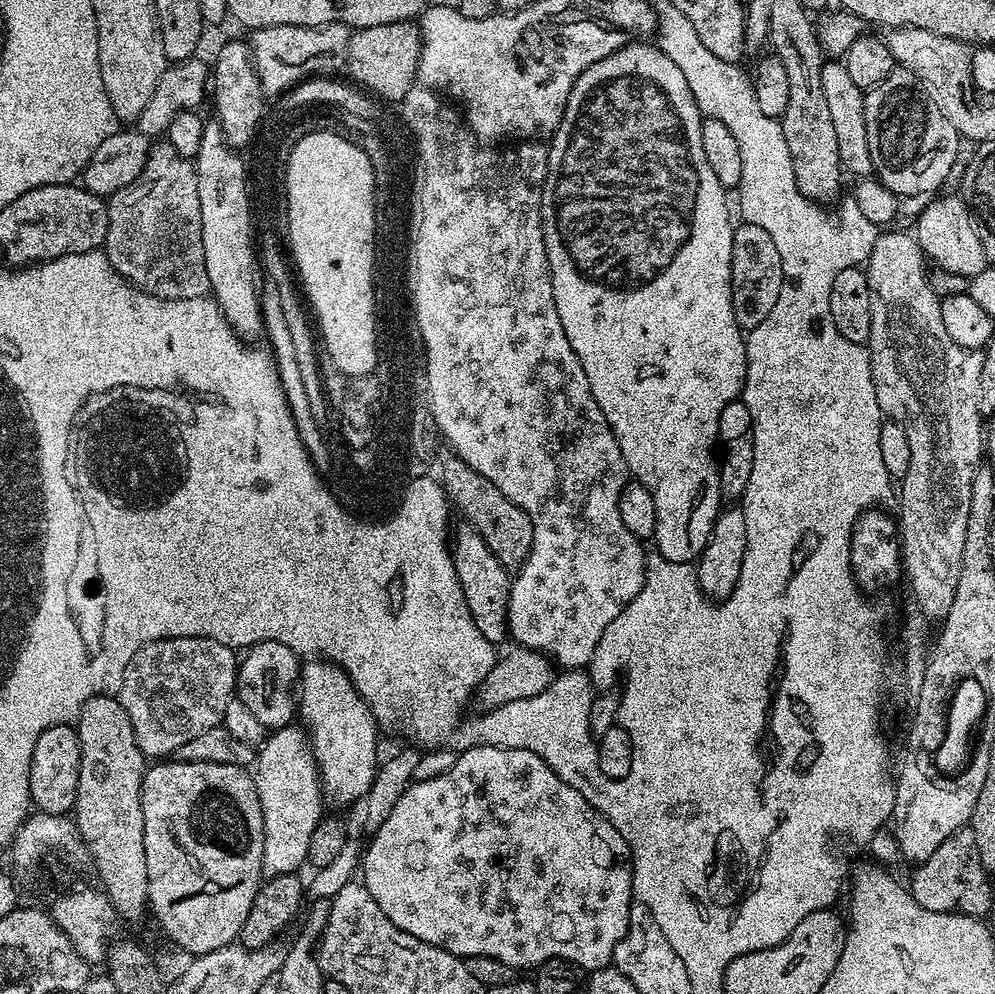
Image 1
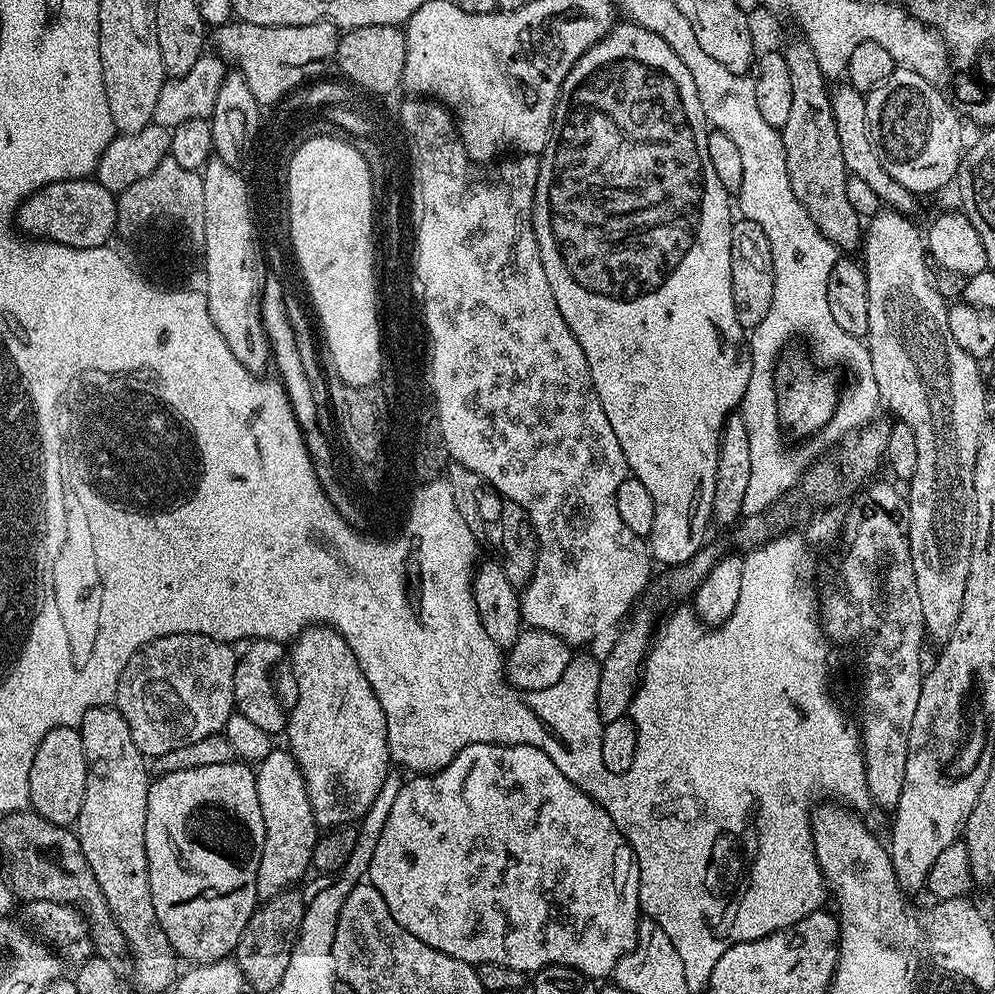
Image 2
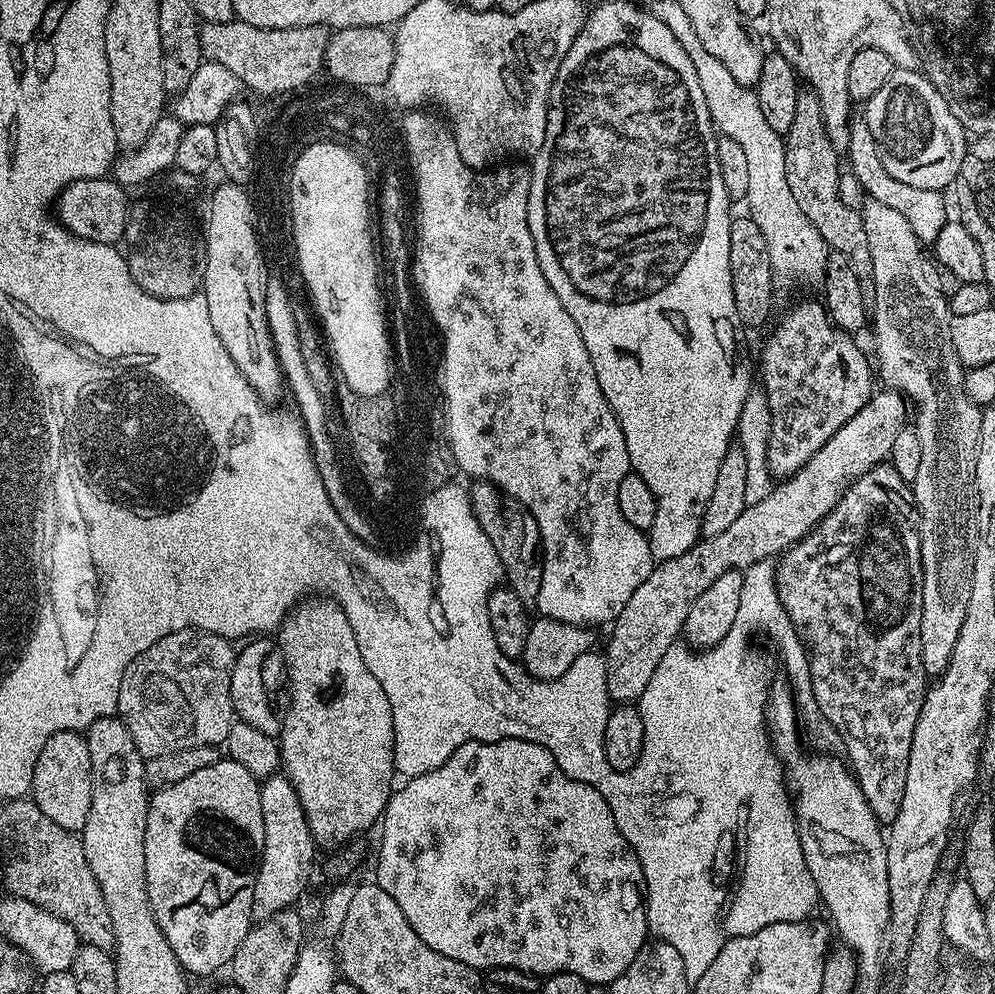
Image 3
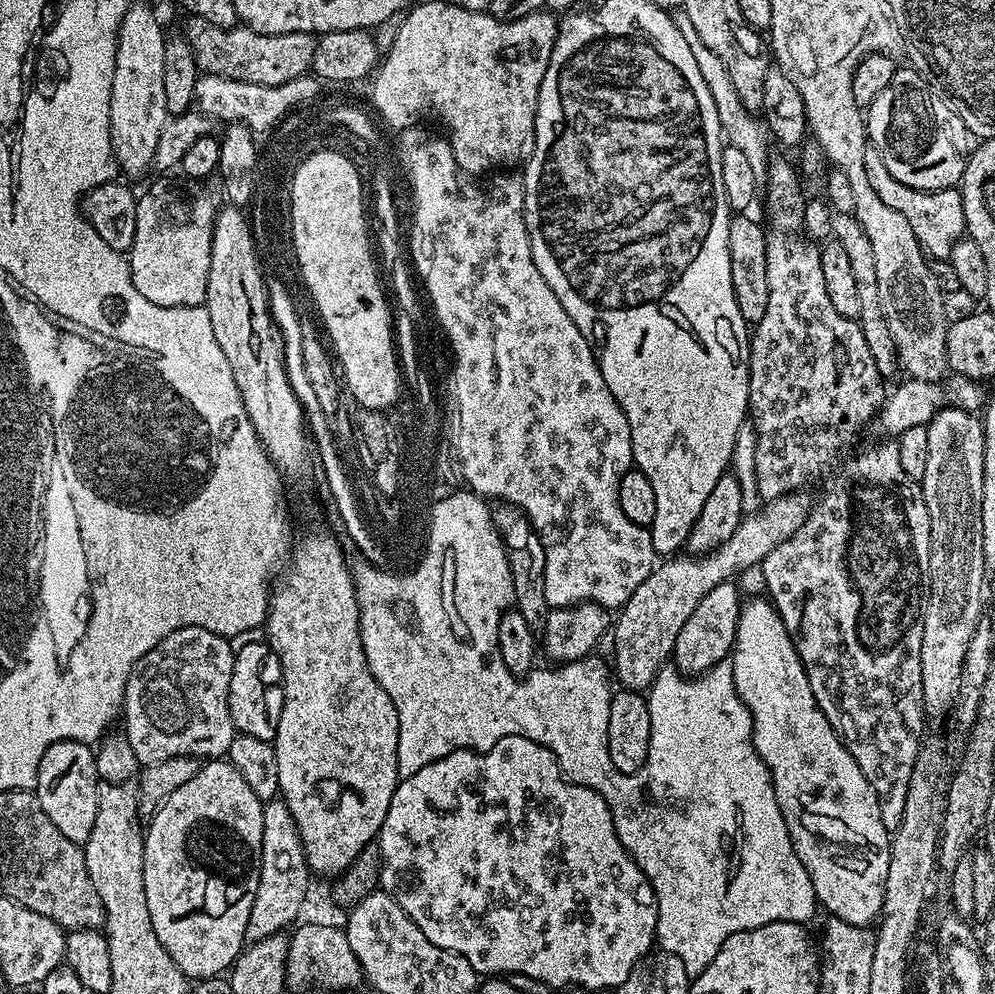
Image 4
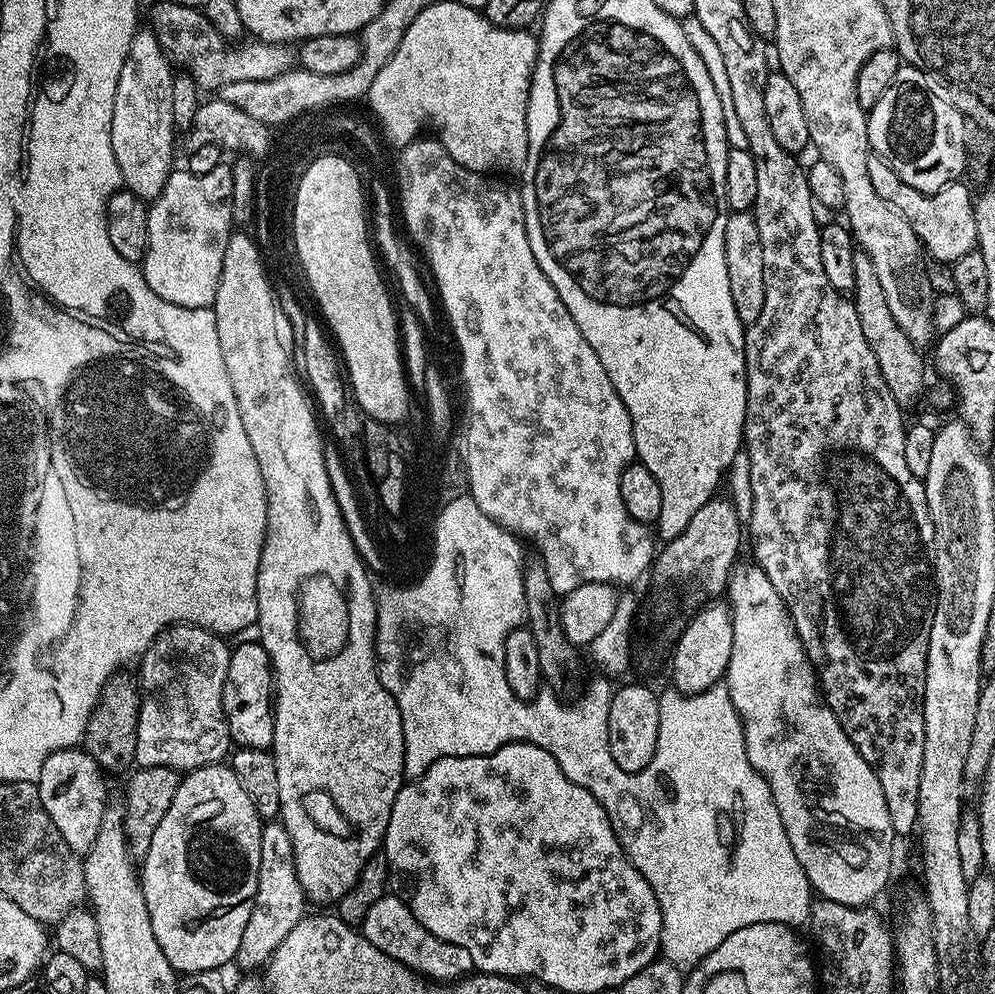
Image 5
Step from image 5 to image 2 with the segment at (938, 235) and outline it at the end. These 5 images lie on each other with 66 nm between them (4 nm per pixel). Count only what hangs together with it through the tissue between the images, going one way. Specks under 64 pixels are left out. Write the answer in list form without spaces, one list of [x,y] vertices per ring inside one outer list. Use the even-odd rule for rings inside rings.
[[[847,82],[841,84],[841,88],[833,87],[831,89],[830,95],[834,110],[834,126],[838,126],[838,142],[842,142],[842,162],[846,162],[851,175],[862,178],[862,182],[866,182],[866,186],[870,186],[872,193],[880,199],[881,205],[887,206],[891,211],[902,212],[909,218],[915,217],[917,193],[906,190],[906,186],[894,182],[894,178],[890,178],[890,174],[886,174],[880,161],[880,153],[872,142],[866,118],[868,101],[865,93],[853,88]]]

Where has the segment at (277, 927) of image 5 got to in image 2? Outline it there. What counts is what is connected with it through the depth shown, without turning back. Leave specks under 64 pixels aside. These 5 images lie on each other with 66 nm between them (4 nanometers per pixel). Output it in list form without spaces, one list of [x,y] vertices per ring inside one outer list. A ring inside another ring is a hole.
[[[273,750],[265,760],[259,761],[255,765],[254,771],[258,786],[258,806],[262,806],[262,822],[266,826],[266,838],[262,846],[262,862],[258,862],[256,894],[261,901],[265,901],[289,891],[307,872],[310,872],[318,825],[314,818],[314,810],[310,806],[310,794],[306,790],[304,775],[291,752]]]

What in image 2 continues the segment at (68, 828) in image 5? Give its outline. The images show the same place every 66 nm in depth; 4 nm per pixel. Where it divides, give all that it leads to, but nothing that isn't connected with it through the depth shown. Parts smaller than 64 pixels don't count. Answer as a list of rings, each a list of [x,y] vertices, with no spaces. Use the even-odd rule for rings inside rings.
[[[79,727],[55,728],[38,742],[38,750],[34,754],[34,762],[30,765],[30,798],[31,811],[55,824],[75,825],[78,814],[82,810],[82,800],[86,798],[86,750],[82,750],[82,738]]]

